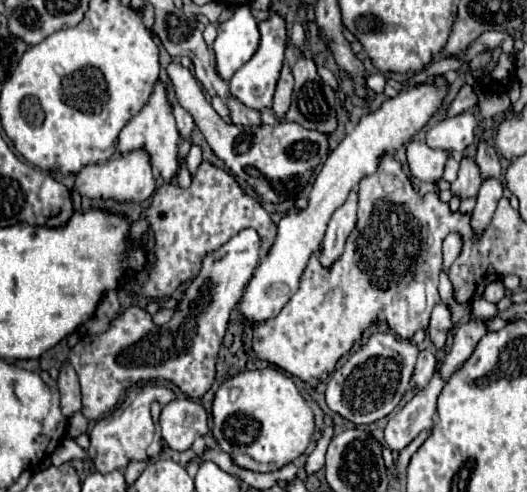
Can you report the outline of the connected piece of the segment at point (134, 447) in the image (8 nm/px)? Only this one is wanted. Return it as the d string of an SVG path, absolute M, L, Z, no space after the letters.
M145 384L139 388L133 388L123 404L119 404L111 414L103 416L101 420L95 422L93 430L91 430L91 448L89 448L89 456L95 464L95 468L103 474L113 472L113 470L121 470L129 464L129 460L145 460L145 450L151 444L153 436L155 436L155 428L153 428L153 418L151 418L151 404L159 402L161 406L169 404L175 398L175 392L165 388L165 386L155 386L155 384Z

